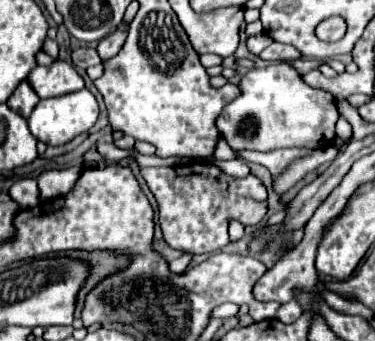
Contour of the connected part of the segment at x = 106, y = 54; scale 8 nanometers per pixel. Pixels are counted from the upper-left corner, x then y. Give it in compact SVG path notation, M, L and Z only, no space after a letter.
M120 23L120 27L118 27L114 33L106 35L106 37L98 43L96 49L98 49L100 57L102 57L102 59L110 59L112 55L116 55L116 53L120 51L120 47L124 45L126 35L128 35L128 23Z

